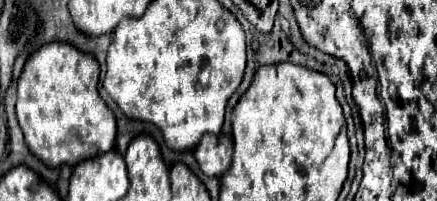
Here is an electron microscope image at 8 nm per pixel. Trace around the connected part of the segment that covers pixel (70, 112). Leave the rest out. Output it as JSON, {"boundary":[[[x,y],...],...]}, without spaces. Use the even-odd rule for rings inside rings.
{"boundary":[[[67,42],[43,44],[23,66],[17,90],[17,118],[29,150],[47,166],[75,166],[115,146],[115,116],[97,92],[99,64]]]}

